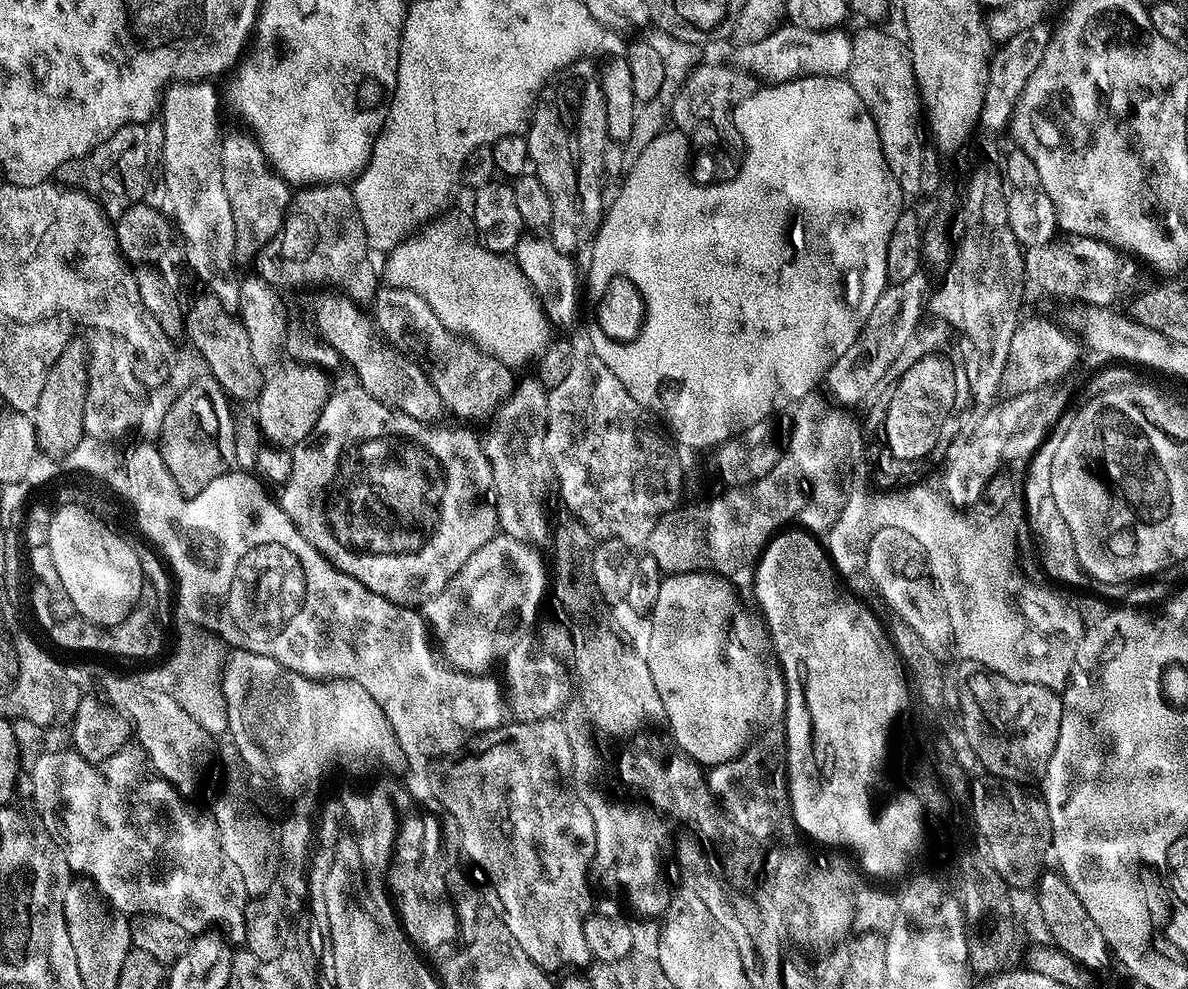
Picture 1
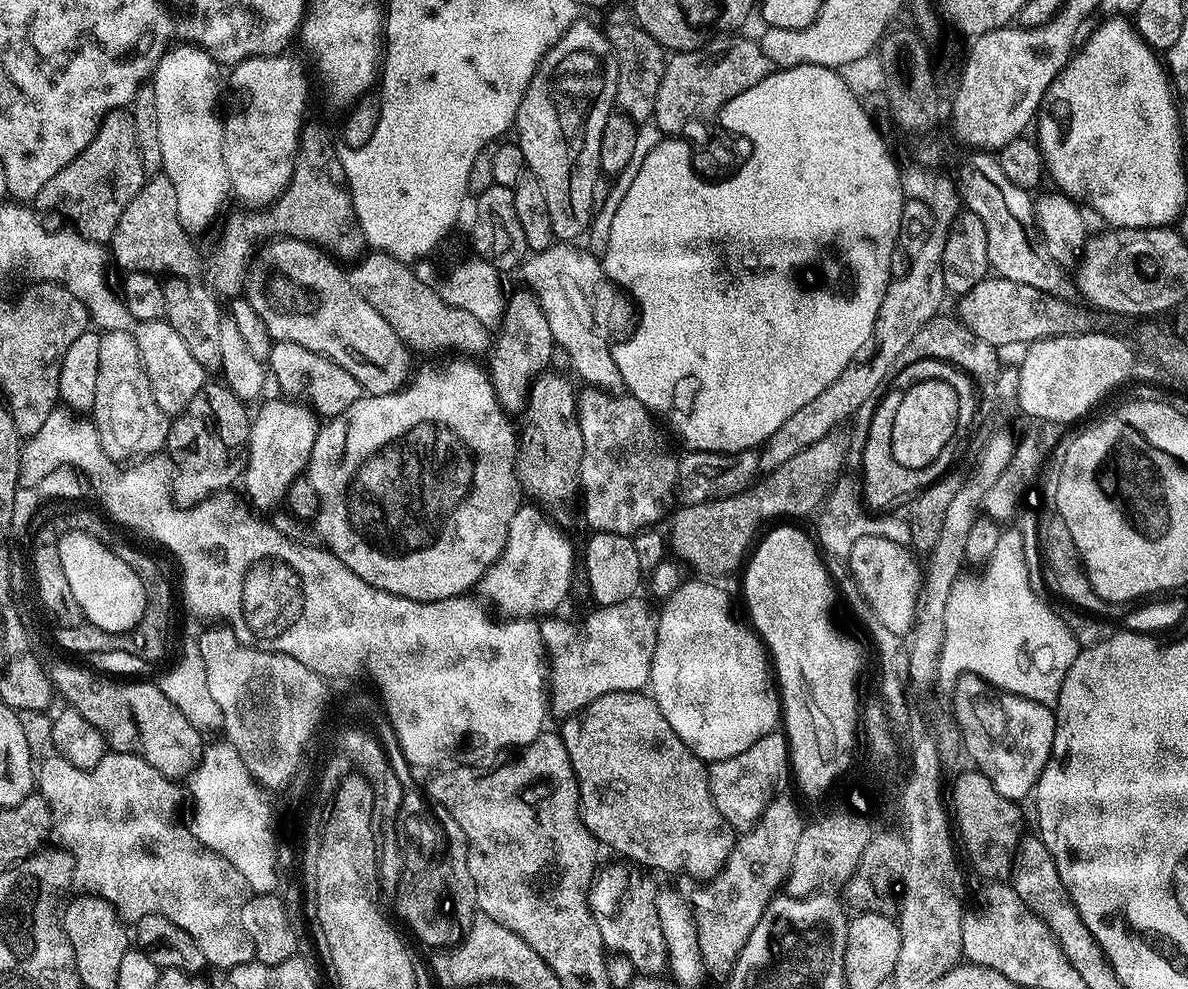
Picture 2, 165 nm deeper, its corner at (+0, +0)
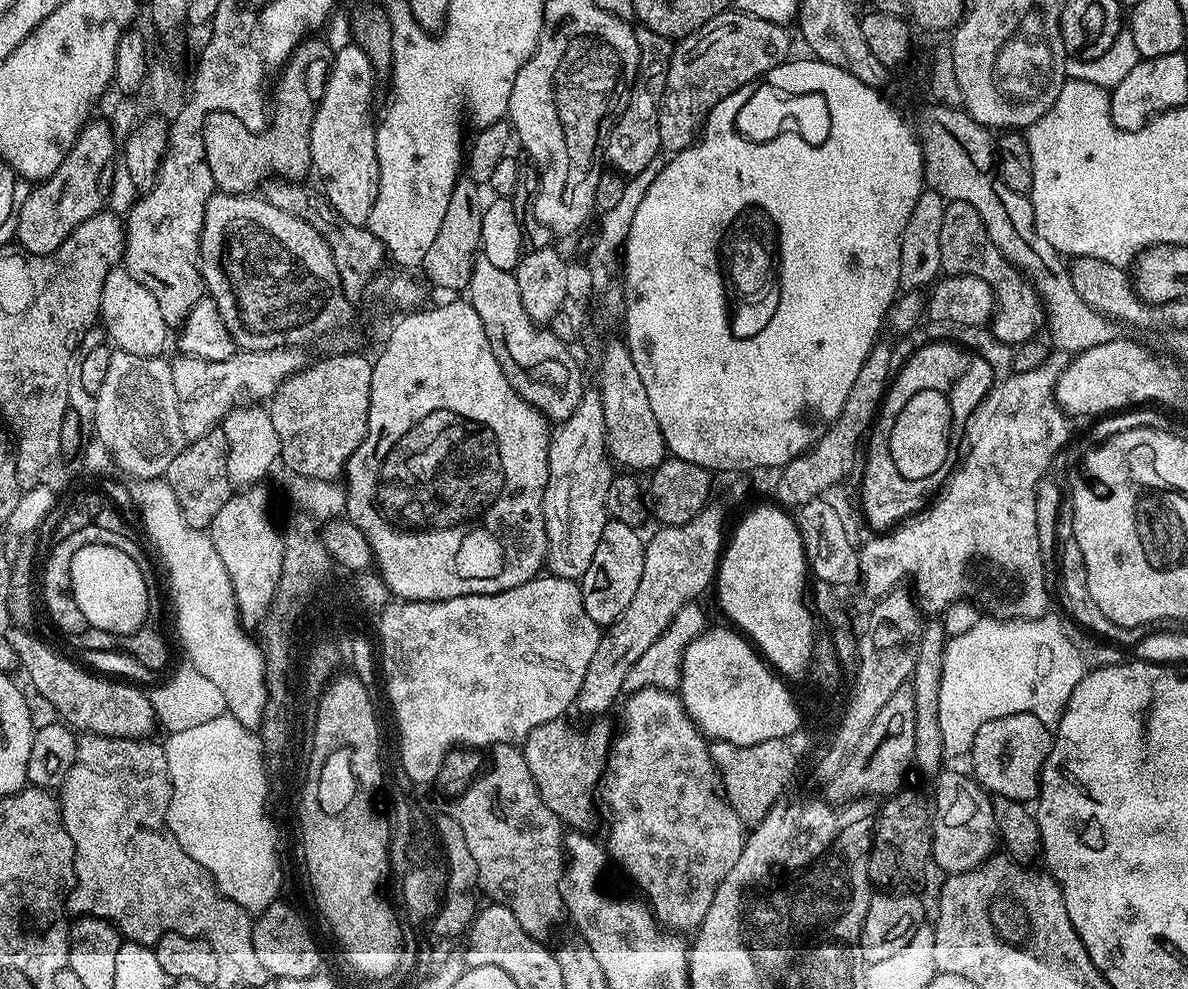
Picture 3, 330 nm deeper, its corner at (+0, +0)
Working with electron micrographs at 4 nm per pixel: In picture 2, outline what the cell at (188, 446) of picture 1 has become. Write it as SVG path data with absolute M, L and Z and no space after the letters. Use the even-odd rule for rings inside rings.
M206 382L190 398L186 410L171 421L166 455L174 469L172 500L177 508L193 508L241 479L250 427L250 414L244 408L245 403L223 383Z

